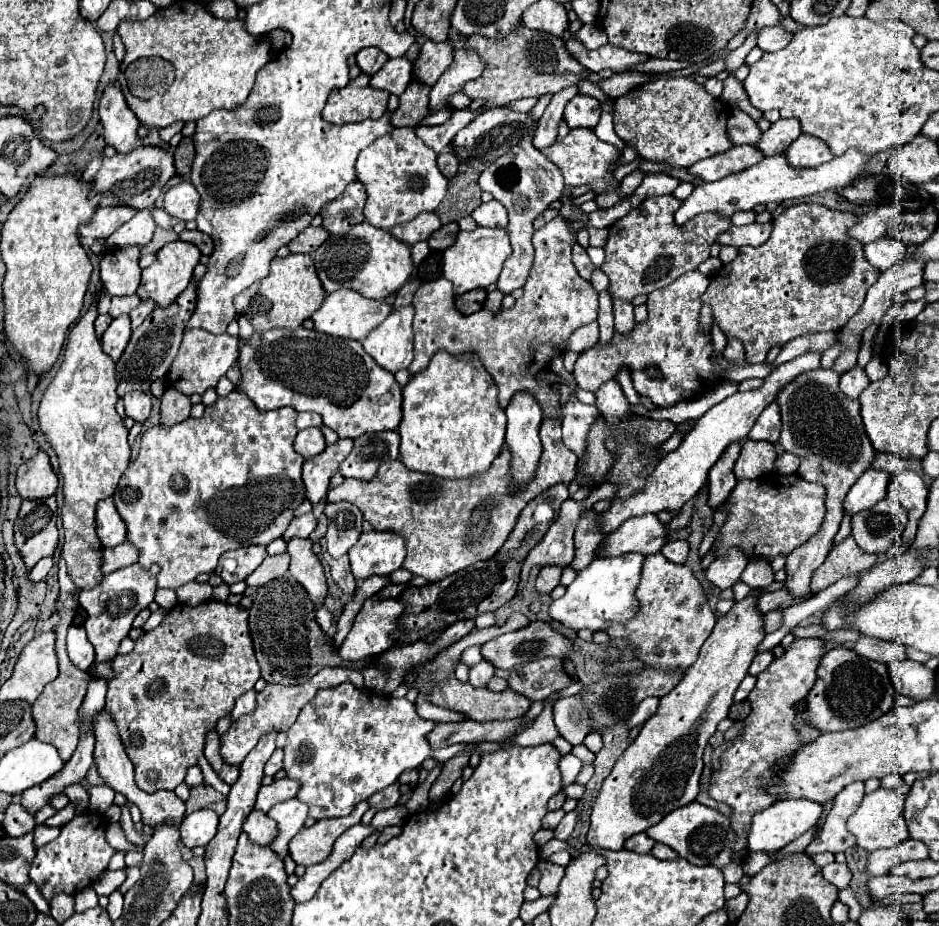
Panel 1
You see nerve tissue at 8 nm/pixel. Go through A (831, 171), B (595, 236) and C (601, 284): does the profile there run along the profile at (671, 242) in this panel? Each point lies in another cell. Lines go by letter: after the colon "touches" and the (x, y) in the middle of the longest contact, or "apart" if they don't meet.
A: touches (695, 216)
B: touches (606, 238)
C: touches (606, 276)

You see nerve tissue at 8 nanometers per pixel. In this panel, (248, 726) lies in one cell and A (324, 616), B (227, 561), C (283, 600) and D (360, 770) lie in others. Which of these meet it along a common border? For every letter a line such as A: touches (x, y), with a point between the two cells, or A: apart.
A: apart
B: apart
C: touches (311, 676)
D: touches (316, 693)

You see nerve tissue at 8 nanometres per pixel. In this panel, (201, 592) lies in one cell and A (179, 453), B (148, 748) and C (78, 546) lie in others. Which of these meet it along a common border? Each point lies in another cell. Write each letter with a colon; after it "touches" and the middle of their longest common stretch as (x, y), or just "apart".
A: touches (185, 584)
B: touches (194, 605)
C: apart

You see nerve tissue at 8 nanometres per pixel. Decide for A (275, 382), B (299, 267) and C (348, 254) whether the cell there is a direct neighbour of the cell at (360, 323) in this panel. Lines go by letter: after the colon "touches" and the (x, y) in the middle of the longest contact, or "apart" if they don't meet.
A: touches (336, 336)
B: touches (319, 306)
C: touches (358, 292)

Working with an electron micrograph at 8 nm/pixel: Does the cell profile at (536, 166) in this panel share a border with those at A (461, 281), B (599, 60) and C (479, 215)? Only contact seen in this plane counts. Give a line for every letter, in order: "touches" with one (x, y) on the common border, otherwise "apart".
A: touches (508, 255)
B: apart
C: touches (505, 209)

